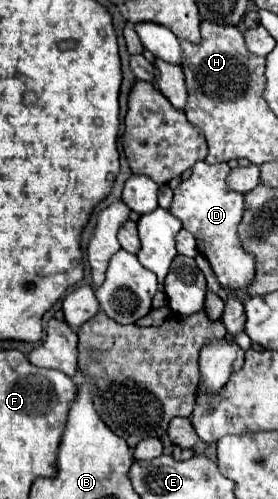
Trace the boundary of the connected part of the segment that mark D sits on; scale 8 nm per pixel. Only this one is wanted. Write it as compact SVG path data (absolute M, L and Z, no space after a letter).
M197 162L193 166L193 174L183 180L173 190L173 202L171 202L171 214L177 216L185 230L189 230L197 240L197 250L209 260L219 284L227 290L239 290L247 288L255 276L255 258L249 256L239 242L237 226L241 222L245 202L243 194L229 190L227 176L231 172L231 166L227 162L221 164L205 164Z

